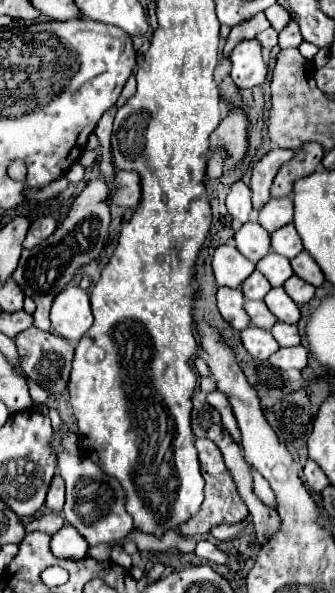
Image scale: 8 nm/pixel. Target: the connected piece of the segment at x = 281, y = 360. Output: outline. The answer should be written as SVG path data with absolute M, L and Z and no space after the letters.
M303 345L281 347L269 357L269 361L279 369L303 369L307 365L307 349Z

